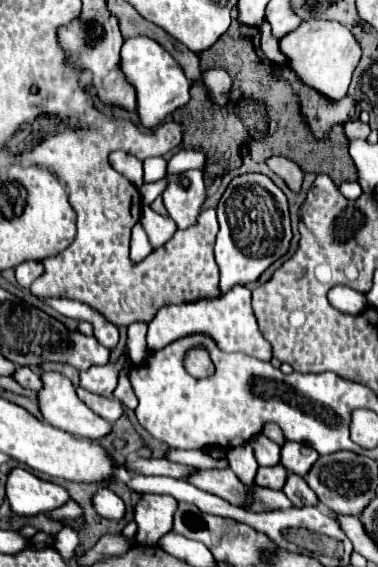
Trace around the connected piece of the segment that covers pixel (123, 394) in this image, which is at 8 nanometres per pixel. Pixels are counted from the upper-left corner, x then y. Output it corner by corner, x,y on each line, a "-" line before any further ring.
129,358
126,362
126,368
122,370
122,376
120,376
120,380
118,380
118,388
114,390
114,398
116,398
120,404
124,404
128,410
134,410
136,404
138,404
138,398
136,398
132,386
130,386
130,382
126,380
126,378
128,378
128,372
132,366
132,361

